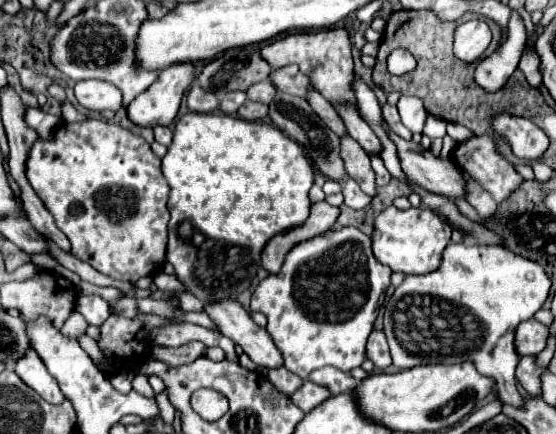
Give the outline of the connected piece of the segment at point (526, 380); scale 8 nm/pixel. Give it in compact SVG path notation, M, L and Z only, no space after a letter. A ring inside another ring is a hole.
M522 357L516 369L516 379L522 383L522 387L532 393L532 395L540 395L540 369L534 363L534 357Z

